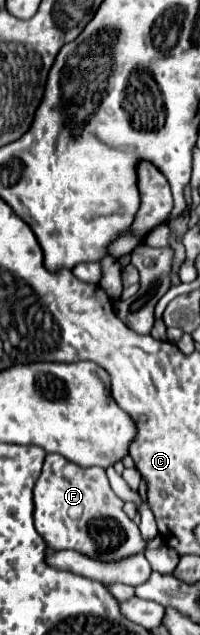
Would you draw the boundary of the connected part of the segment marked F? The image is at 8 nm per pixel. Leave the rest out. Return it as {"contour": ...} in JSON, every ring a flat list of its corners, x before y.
{"contour":[[51,453,45,457,43,471,33,487,33,519,35,529,41,533,47,547,73,549,91,559,99,559,105,563,121,561,147,549,163,547,163,539,143,539,139,527,133,519,129,519,123,511,123,501,113,493,107,473,101,467,79,467,59,453]]}

